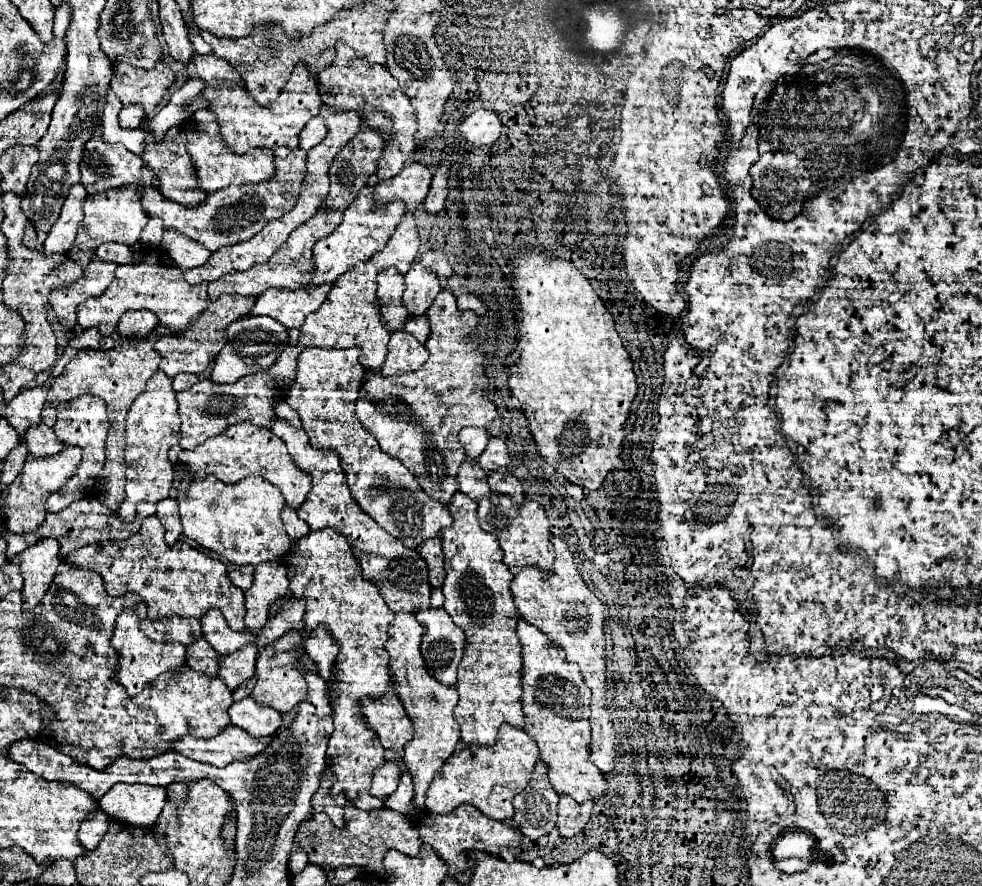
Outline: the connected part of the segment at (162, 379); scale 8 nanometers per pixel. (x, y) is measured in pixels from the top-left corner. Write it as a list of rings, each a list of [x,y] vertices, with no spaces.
[[[156,371],[126,417],[126,499],[118,509],[118,517],[132,521],[138,503],[158,503],[168,497],[174,477],[174,467],[168,461],[168,449],[178,441],[180,415],[176,411],[176,393],[172,389],[172,379],[166,373]]]

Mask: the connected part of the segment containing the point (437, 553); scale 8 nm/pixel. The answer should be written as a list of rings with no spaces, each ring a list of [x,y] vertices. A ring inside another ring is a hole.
[[[432,537],[428,541],[424,541],[420,555],[424,557],[424,561],[428,563],[428,571],[430,571],[430,585],[432,587],[442,587],[442,581],[446,577],[444,571],[444,557],[442,557],[442,539],[440,537]]]

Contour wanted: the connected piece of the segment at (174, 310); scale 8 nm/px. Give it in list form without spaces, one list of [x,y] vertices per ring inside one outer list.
[[[152,251],[148,253],[142,263],[138,265],[118,265],[116,277],[110,283],[110,287],[100,295],[92,297],[84,303],[78,305],[78,323],[82,329],[96,327],[102,335],[112,335],[118,319],[126,311],[136,311],[136,309],[148,309],[158,315],[162,325],[168,325],[174,331],[184,331],[186,327],[192,325],[192,321],[204,313],[208,307],[208,295],[206,295],[206,285],[190,285],[178,265],[168,257],[164,251]]]

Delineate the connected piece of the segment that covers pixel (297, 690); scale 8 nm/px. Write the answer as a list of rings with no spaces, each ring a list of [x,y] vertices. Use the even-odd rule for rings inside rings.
[[[262,649],[256,659],[258,683],[252,691],[252,697],[256,703],[274,707],[280,713],[294,709],[302,703],[302,699],[306,699],[306,677],[302,677],[302,669],[314,669],[314,673],[318,673],[314,661],[310,661],[308,655],[302,657],[302,661],[294,661],[292,653],[274,653],[274,649]]]

